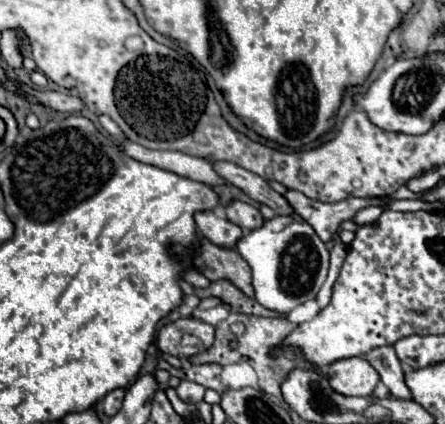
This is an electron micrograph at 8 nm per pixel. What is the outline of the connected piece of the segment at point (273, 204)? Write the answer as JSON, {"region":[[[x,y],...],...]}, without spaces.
{"region":[[[215,161],[213,165],[215,165],[215,171],[223,179],[227,179],[231,185],[243,189],[253,201],[271,207],[277,215],[293,215],[295,213],[293,207],[289,205],[289,201],[281,193],[273,191],[269,187],[269,183],[265,179],[261,179],[259,175],[253,175],[251,171],[239,167],[235,163],[227,163],[227,161]]]}

